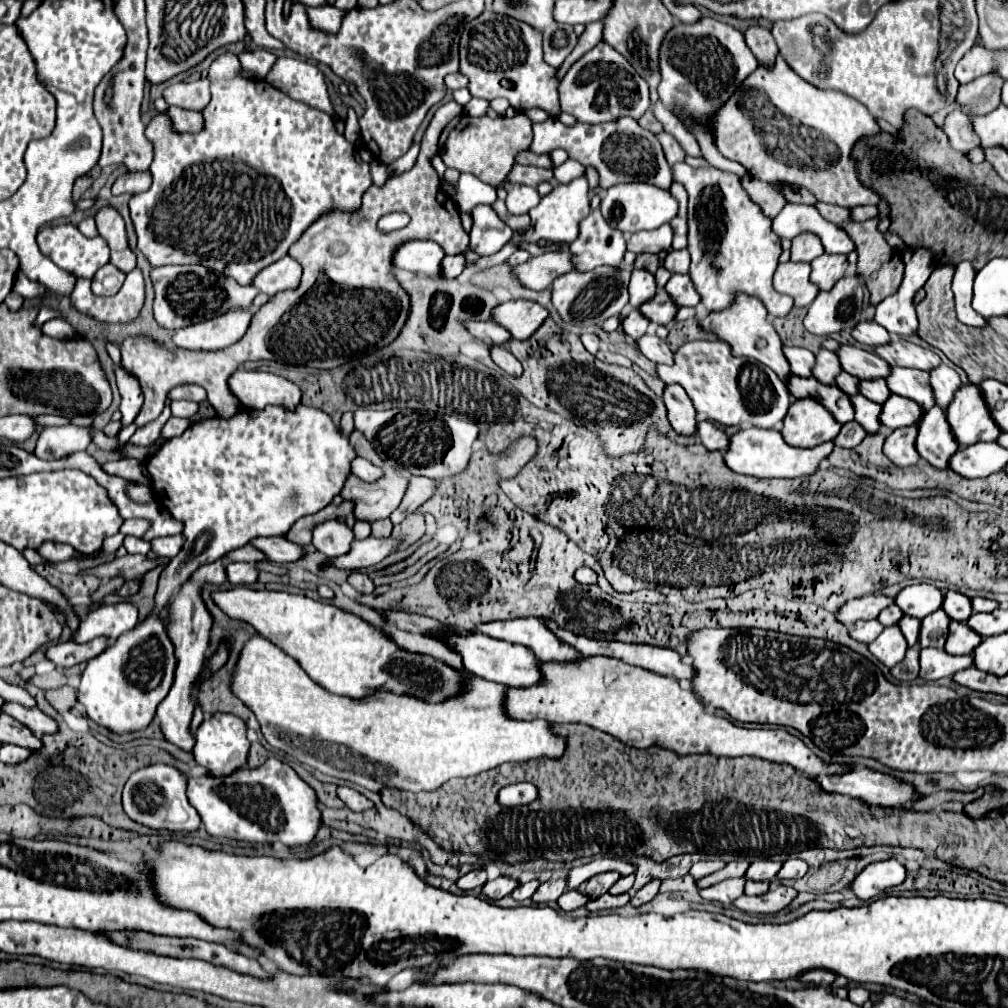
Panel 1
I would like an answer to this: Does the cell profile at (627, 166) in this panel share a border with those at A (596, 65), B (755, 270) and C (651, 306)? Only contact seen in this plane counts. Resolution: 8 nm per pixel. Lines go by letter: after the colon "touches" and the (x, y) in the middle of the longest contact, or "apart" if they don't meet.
A: touches (608, 121)
B: touches (672, 173)
C: apart

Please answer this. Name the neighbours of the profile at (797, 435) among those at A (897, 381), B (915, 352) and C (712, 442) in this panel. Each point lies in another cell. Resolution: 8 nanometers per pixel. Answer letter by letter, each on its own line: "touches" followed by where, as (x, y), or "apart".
A: apart
B: apart
C: apart

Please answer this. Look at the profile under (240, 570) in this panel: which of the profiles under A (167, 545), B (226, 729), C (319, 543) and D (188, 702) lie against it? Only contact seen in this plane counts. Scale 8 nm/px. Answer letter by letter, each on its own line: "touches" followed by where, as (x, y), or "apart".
A: apart
B: apart
C: apart
D: touches (224, 571)

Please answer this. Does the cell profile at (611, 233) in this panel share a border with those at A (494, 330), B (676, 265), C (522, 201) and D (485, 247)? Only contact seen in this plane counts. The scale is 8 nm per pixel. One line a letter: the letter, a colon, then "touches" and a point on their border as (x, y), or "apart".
A: apart
B: apart
C: apart
D: apart

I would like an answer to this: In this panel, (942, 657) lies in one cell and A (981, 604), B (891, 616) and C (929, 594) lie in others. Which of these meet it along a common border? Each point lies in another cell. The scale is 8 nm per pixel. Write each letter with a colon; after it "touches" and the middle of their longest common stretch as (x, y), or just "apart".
A: apart
B: apart
C: apart

